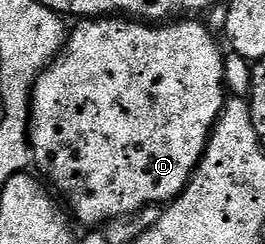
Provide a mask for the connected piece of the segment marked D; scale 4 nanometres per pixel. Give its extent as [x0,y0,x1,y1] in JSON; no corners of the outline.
[29,16,229,228]

